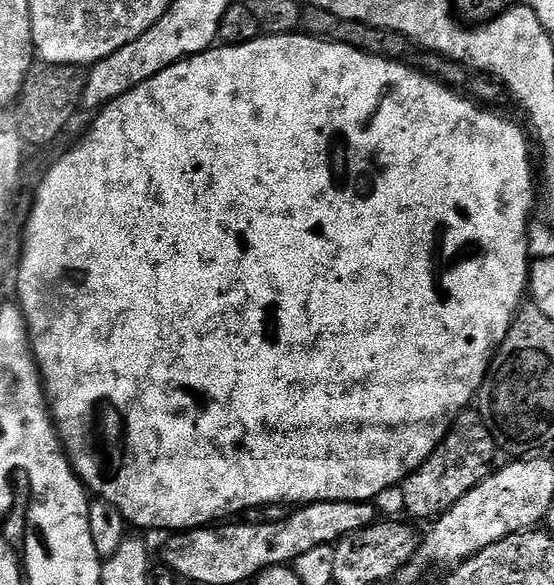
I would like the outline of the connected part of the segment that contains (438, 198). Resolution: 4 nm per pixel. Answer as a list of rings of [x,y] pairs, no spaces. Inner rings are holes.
[[[295,32],[295,33],[292,33],[292,34],[271,34],[271,35],[269,35],[269,36],[260,36],[260,37],[258,37],[258,38],[257,38],[257,39],[256,39],[256,40],[252,40],[252,41],[251,41],[251,42],[249,42],[249,43],[248,43],[248,44],[240,44],[240,45],[239,45],[239,46],[223,46],[223,45],[219,45],[219,46],[218,46],[218,47],[217,47],[217,48],[211,48],[211,49],[208,49],[208,50],[205,50],[205,52],[204,52],[204,53],[202,53],[202,54],[193,54],[193,55],[192,55],[192,56],[191,56],[191,57],[190,57],[190,58],[185,58],[185,59],[184,59],[184,60],[180,60],[180,61],[179,61],[179,62],[177,62],[177,63],[176,63],[176,64],[172,64],[172,65],[171,65],[171,66],[169,66],[169,67],[168,67],[168,68],[164,68],[164,72],[160,72],[160,73],[159,73],[159,74],[157,74],[157,75],[156,75],[156,76],[152,76],[152,80],[144,80],[144,84],[140,84],[140,85],[139,85],[139,86],[134,86],[134,87],[132,87],[132,89],[131,89],[131,90],[129,90],[129,92],[128,92],[128,93],[127,93],[127,94],[125,94],[125,95],[124,95],[124,96],[120,96],[120,97],[119,97],[119,98],[117,98],[117,99],[116,99],[116,100],[112,100],[112,101],[111,101],[111,102],[110,102],[110,103],[109,103],[109,104],[108,104],[108,105],[106,105],[106,106],[104,106],[104,107],[101,107],[101,109],[99,109],[99,110],[98,110],[98,111],[97,111],[97,113],[95,113],[95,114],[94,114],[94,115],[93,115],[93,118],[94,118],[94,117],[95,117],[95,118],[94,118],[94,123],[92,123],[92,124],[91,124],[91,126],[90,126],[90,127],[88,127],[88,128],[87,128],[87,130],[86,130],[86,135],[84,135],[84,136],[83,136],[83,138],[82,138],[82,139],[80,139],[80,140],[79,140],[79,142],[78,142],[78,143],[76,143],[76,144],[75,144],[75,146],[74,146],[74,147],[72,147],[72,148],[71,148],[71,150],[70,150],[70,151],[68,151],[68,152],[67,152],[67,154],[62,154],[62,155],[60,155],[60,156],[59,156],[59,158],[58,158],[58,159],[56,159],[56,160],[55,160],[55,162],[54,162],[54,163],[52,163],[52,164],[51,164],[51,166],[50,166],[50,171],[48,171],[48,172],[47,172],[47,174],[46,174],[46,175],[44,175],[44,176],[43,176],[43,178],[42,178],[42,183],[40,183],[40,184],[39,184],[39,186],[38,186],[38,191],[36,191],[36,192],[35,192],[35,194],[34,194],[34,207],[32,207],[32,208],[31,208],[31,210],[30,210],[30,215],[28,215],[28,216],[27,216],[27,218],[26,218],[26,235],[24,235],[24,236],[23,236],[23,238],[22,238],[22,246],[21,246],[21,245],[20,245],[20,257],[19,257],[19,259],[18,259],[18,261],[17,261],[17,263],[16,263],[16,275],[17,275],[17,274],[18,274],[18,298],[16,298],[16,302],[17,302],[17,305],[19,305],[19,306],[21,306],[21,308],[22,308],[22,315],[23,315],[23,316],[25,316],[25,317],[26,317],[26,333],[27,333],[27,334],[29,334],[29,335],[30,335],[30,348],[31,348],[31,350],[33,350],[33,352],[34,352],[34,361],[35,361],[35,362],[37,362],[37,363],[38,363],[38,372],[39,372],[39,374],[41,374],[41,375],[42,375],[42,388],[43,388],[43,390],[45,390],[45,391],[46,391],[46,401],[47,401],[47,403],[48,403],[48,405],[49,405],[49,408],[50,408],[50,413],[51,413],[51,415],[52,415],[52,417],[53,417],[53,419],[54,419],[54,421],[55,421],[55,423],[56,423],[56,429],[57,429],[57,431],[58,431],[58,436],[59,436],[59,438],[61,438],[61,439],[62,439],[62,448],[63,448],[63,450],[65,450],[65,452],[66,452],[66,457],[67,457],[67,458],[69,458],[69,460],[70,460],[70,467],[72,467],[72,469],[73,469],[73,470],[74,470],[74,473],[75,473],[75,474],[77,474],[77,476],[78,476],[78,479],[79,479],[79,480],[80,480],[80,481],[82,481],[82,484],[83,484],[83,486],[85,486],[85,487],[86,487],[86,489],[87,489],[87,491],[89,491],[89,493],[90,493],[90,494],[91,494],[91,495],[93,495],[93,497],[94,497],[94,498],[95,498],[95,499],[98,499],[98,500],[101,500],[101,501],[103,501],[103,502],[107,502],[107,503],[108,503],[108,504],[112,504],[112,508],[116,508],[116,509],[117,509],[117,510],[118,510],[118,511],[119,511],[119,512],[120,512],[120,516],[124,516],[124,520],[125,520],[125,521],[126,521],[126,523],[127,523],[127,524],[129,524],[129,525],[130,525],[130,526],[131,526],[131,527],[134,527],[134,526],[139,526],[139,528],[140,528],[140,529],[142,529],[142,530],[170,530],[170,531],[166,531],[166,532],[185,532],[185,531],[187,531],[187,530],[196,530],[196,529],[199,529],[199,528],[201,528],[201,527],[203,527],[203,526],[209,526],[209,525],[211,525],[211,524],[214,524],[214,523],[217,523],[217,522],[218,522],[218,521],[219,521],[219,520],[226,520],[226,519],[229,519],[229,518],[226,518],[226,517],[228,517],[228,516],[229,516],[229,514],[234,514],[234,516],[238,516],[238,515],[241,515],[241,513],[242,513],[242,511],[244,511],[244,510],[247,510],[247,509],[248,509],[248,508],[256,508],[256,507],[257,507],[257,506],[272,506],[272,505],[275,505],[275,504],[291,504],[291,503],[290,503],[290,502],[298,502],[298,503],[294,503],[294,504],[309,504],[309,503],[312,503],[312,502],[370,502],[370,501],[371,501],[371,500],[374,500],[374,497],[376,497],[376,496],[377,496],[377,494],[378,494],[378,493],[380,493],[380,492],[381,492],[381,490],[386,490],[386,489],[388,489],[388,488],[389,488],[389,486],[394,486],[394,485],[395,485],[395,486],[394,486],[394,487],[397,487],[397,486],[398,486],[398,485],[399,485],[399,484],[401,484],[401,483],[403,483],[403,482],[405,482],[405,480],[406,480],[406,477],[408,477],[408,476],[409,476],[409,475],[410,475],[410,474],[411,474],[411,473],[412,473],[412,472],[416,472],[416,468],[420,468],[420,464],[424,464],[424,460],[428,460],[428,456],[432,456],[432,452],[436,452],[436,448],[437,448],[437,447],[438,447],[438,446],[439,446],[439,444],[441,444],[441,442],[442,442],[442,441],[443,441],[443,440],[444,440],[444,436],[445,436],[445,435],[446,435],[446,434],[447,434],[447,432],[449,432],[449,430],[450,430],[450,426],[451,426],[451,424],[453,424],[453,422],[454,422],[454,421],[455,421],[455,420],[457,420],[457,418],[459,418],[459,416],[460,416],[460,415],[461,415],[461,414],[462,414],[462,412],[463,412],[463,410],[465,410],[465,409],[467,409],[467,407],[469,407],[469,406],[470,406],[470,405],[471,405],[471,403],[473,403],[473,402],[474,402],[474,401],[475,401],[475,399],[477,399],[477,396],[478,396],[478,390],[479,390],[479,388],[480,388],[480,387],[481,387],[481,386],[482,386],[482,382],[483,382],[483,381],[484,381],[484,379],[485,379],[485,378],[486,378],[486,373],[487,373],[487,372],[489,372],[489,370],[490,370],[490,359],[491,359],[491,358],[493,358],[493,357],[494,357],[494,354],[495,354],[495,352],[497,352],[497,351],[498,351],[498,346],[499,346],[499,344],[500,344],[500,343],[501,343],[501,342],[502,342],[502,341],[503,341],[503,340],[504,340],[504,336],[508,336],[508,332],[509,332],[509,331],[510,331],[510,326],[511,326],[511,325],[512,325],[512,324],[513,324],[513,323],[514,323],[514,319],[515,319],[515,317],[516,317],[516,315],[517,315],[517,313],[518,313],[518,311],[519,311],[519,310],[521,310],[521,309],[523,309],[523,306],[524,306],[524,299],[525,299],[525,298],[526,298],[526,297],[527,297],[527,294],[528,294],[528,283],[529,283],[529,281],[530,281],[530,267],[531,267],[531,265],[532,265],[532,257],[531,257],[531,258],[530,258],[530,238],[529,238],[529,236],[528,236],[528,235],[526,235],[526,225],[528,225],[528,224],[529,224],[529,222],[530,222],[530,209],[532,209],[532,208],[533,208],[533,206],[534,206],[534,174],[535,174],[535,178],[536,178],[536,170],[535,170],[535,167],[534,167],[534,170],[533,170],[533,168],[532,168],[532,167],[530,167],[530,146],[529,146],[529,144],[528,144],[528,143],[526,143],[526,134],[527,134],[527,131],[526,131],[526,130],[525,130],[525,129],[523,129],[523,130],[524,130],[524,131],[522,131],[522,130],[521,130],[521,128],[520,128],[520,127],[518,127],[518,126],[517,126],[517,124],[516,124],[516,123],[514,123],[514,122],[509,122],[509,120],[508,120],[508,119],[506,119],[506,118],[501,118],[501,116],[500,116],[500,115],[498,115],[498,114],[493,114],[493,113],[494,113],[494,112],[495,112],[495,111],[494,111],[494,110],[493,110],[493,109],[490,109],[490,108],[487,108],[487,107],[485,107],[485,106],[483,106],[483,105],[481,105],[481,104],[479,104],[479,103],[477,103],[477,102],[475,102],[475,101],[474,101],[474,99],[473,99],[473,98],[468,98],[468,97],[466,97],[466,95],[465,95],[465,94],[463,94],[463,93],[461,93],[461,92],[459,92],[459,91],[456,91],[456,90],[452,90],[452,89],[450,89],[450,87],[449,87],[449,86],[444,86],[444,85],[442,85],[442,83],[440,83],[440,82],[435,82],[435,81],[434,81],[434,79],[433,79],[433,78],[430,78],[430,77],[429,77],[429,76],[427,76],[427,75],[426,75],[426,74],[424,74],[424,73],[422,73],[422,71],[420,71],[420,70],[414,70],[414,69],[412,69],[412,68],[411,68],[411,67],[410,67],[410,66],[406,66],[406,65],[405,65],[405,64],[403,64],[403,63],[402,63],[402,62],[394,62],[394,61],[392,61],[392,59],[390,59],[390,58],[381,58],[381,57],[380,57],[380,56],[372,56],[372,55],[371,55],[371,54],[365,54],[365,53],[364,53],[364,52],[360,52],[360,51],[359,51],[359,50],[357,50],[357,49],[356,49],[356,48],[352,48],[352,47],[351,47],[351,46],[345,46],[345,45],[344,45],[344,44],[336,44],[336,43],[335,43],[335,42],[332,42],[332,41],[329,41],[329,40],[327,40],[327,39],[325,39],[325,38],[311,38],[311,37],[310,37],[310,35],[308,35],[308,34],[303,34],[303,33],[301,33],[301,32]]]

